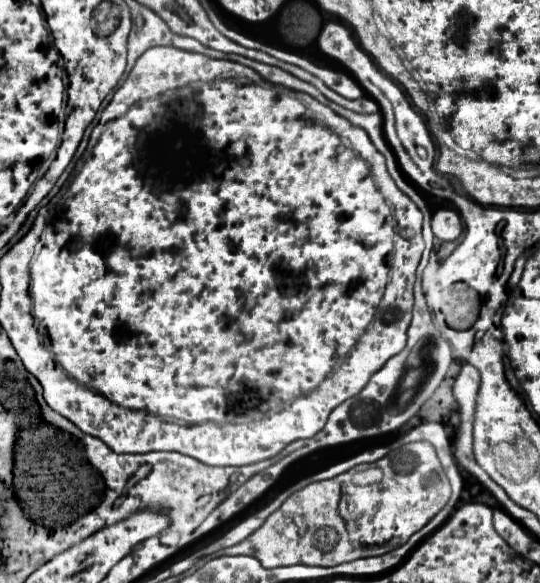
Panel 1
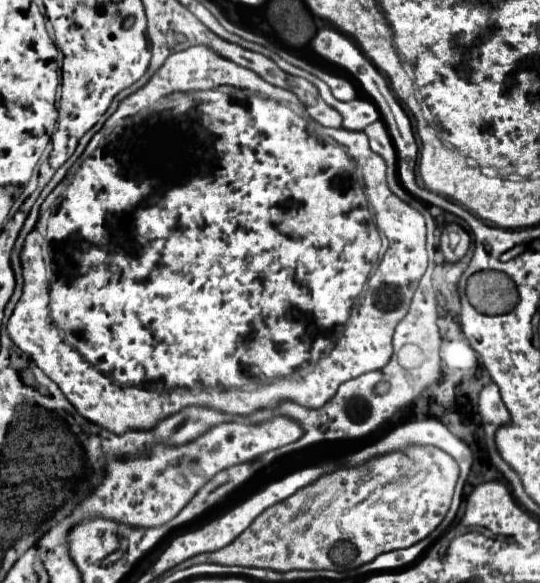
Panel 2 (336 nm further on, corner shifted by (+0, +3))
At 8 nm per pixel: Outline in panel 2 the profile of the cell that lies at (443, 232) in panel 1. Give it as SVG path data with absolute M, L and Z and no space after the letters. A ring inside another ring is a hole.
M452 222L444 226L440 236L440 250L448 262L462 260L464 254L468 252L468 246L470 246L470 236L460 224Z

